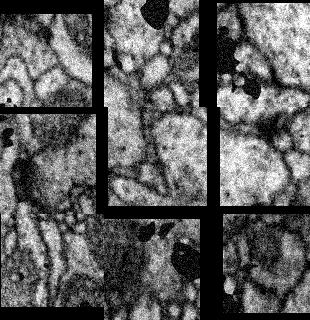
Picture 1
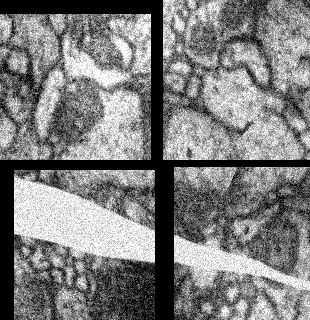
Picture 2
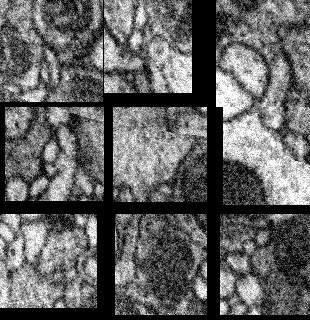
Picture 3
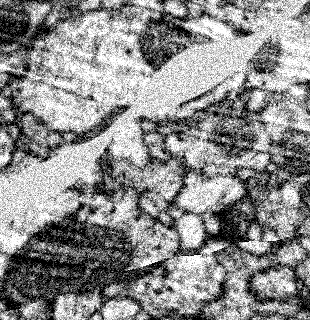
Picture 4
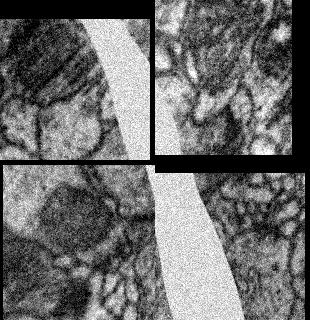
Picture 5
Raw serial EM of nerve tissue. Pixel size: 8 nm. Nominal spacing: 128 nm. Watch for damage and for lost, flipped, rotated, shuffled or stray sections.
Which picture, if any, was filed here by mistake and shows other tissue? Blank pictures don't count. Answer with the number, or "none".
4

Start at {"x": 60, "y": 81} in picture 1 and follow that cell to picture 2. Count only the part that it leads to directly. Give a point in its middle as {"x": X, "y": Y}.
{"x": 50, "y": 96}

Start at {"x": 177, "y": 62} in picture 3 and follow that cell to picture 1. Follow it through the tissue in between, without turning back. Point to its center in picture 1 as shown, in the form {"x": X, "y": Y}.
{"x": 249, "y": 106}

